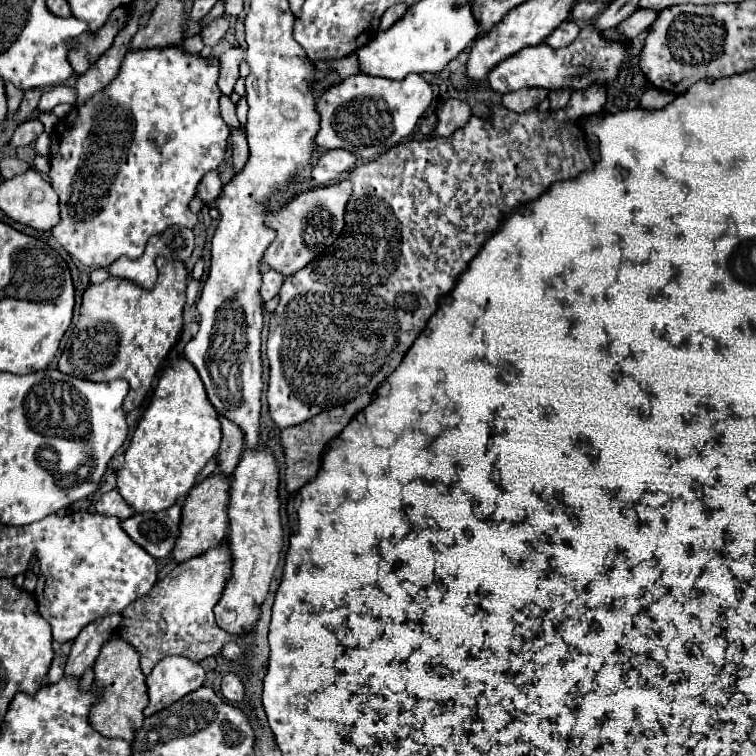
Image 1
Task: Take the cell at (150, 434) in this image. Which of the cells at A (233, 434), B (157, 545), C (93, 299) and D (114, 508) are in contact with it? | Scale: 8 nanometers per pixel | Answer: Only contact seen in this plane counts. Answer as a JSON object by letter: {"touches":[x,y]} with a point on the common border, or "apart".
{"A":{"touches":[221,435]},"B":{"touches":[155,511]},"C":{"touches":[156,379]},"D":{"touches":[125,500]}}

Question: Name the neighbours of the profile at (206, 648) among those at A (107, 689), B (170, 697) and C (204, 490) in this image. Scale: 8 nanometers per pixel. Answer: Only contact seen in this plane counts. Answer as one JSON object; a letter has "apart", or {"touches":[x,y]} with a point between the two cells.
{"A":{"touches":[138,654]},"B":{"touches":[172,655]},"C":{"touches":[200,554]}}

